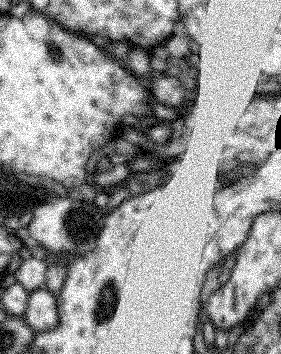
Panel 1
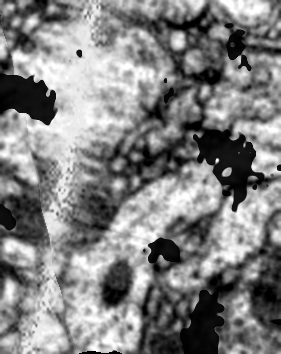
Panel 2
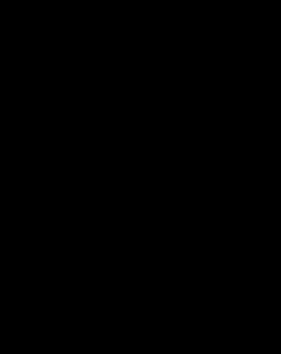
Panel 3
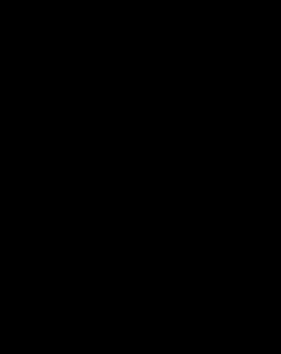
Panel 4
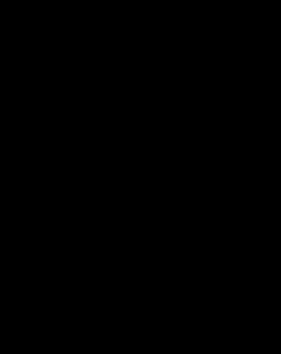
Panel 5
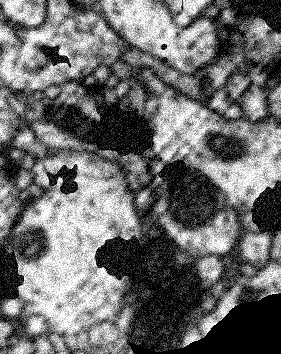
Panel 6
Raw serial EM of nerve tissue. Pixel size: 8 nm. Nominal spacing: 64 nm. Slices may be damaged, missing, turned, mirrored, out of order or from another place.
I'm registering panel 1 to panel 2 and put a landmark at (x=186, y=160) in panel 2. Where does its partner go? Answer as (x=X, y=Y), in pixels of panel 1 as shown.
(x=221, y=188)

